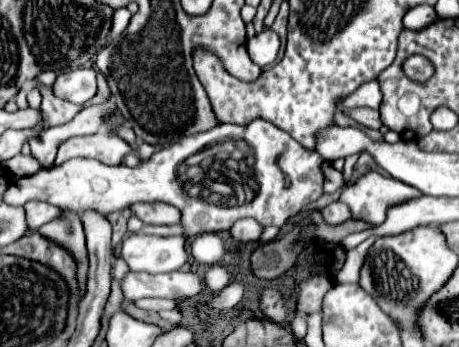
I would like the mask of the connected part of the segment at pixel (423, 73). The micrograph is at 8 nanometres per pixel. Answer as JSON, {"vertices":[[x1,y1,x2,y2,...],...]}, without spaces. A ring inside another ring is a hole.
{"vertices":[[411,56,405,60,403,64,405,74,409,74,409,78,413,80,427,80,433,74,433,66,429,66,429,60,421,58,421,56]]}

